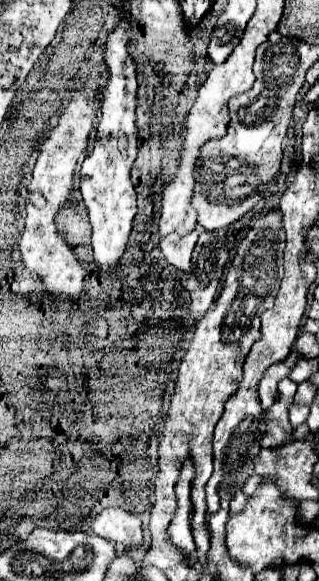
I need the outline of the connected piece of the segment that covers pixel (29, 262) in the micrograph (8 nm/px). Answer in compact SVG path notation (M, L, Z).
M87 86L77 90L69 106L61 112L59 122L51 130L49 138L39 146L39 158L33 168L33 180L31 180L29 196L27 196L25 232L19 242L19 250L21 250L25 266L41 276L49 294L53 296L61 294L73 300L79 298L81 294L81 284L87 270L79 264L71 246L59 236L57 226L55 226L55 216L65 206L65 202L69 202L77 160L87 150L87 138L89 138L89 132L93 128L93 118L95 118L95 106L93 106L95 102L91 98L93 94L95 92L89 90Z

